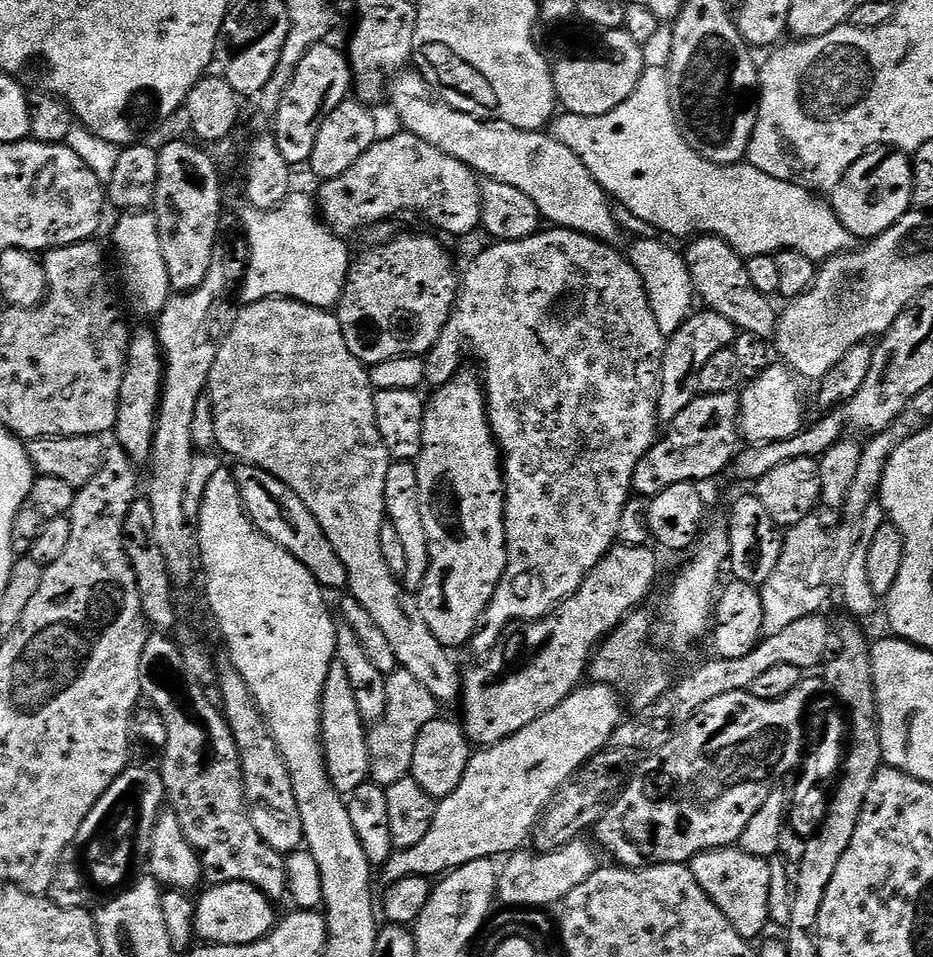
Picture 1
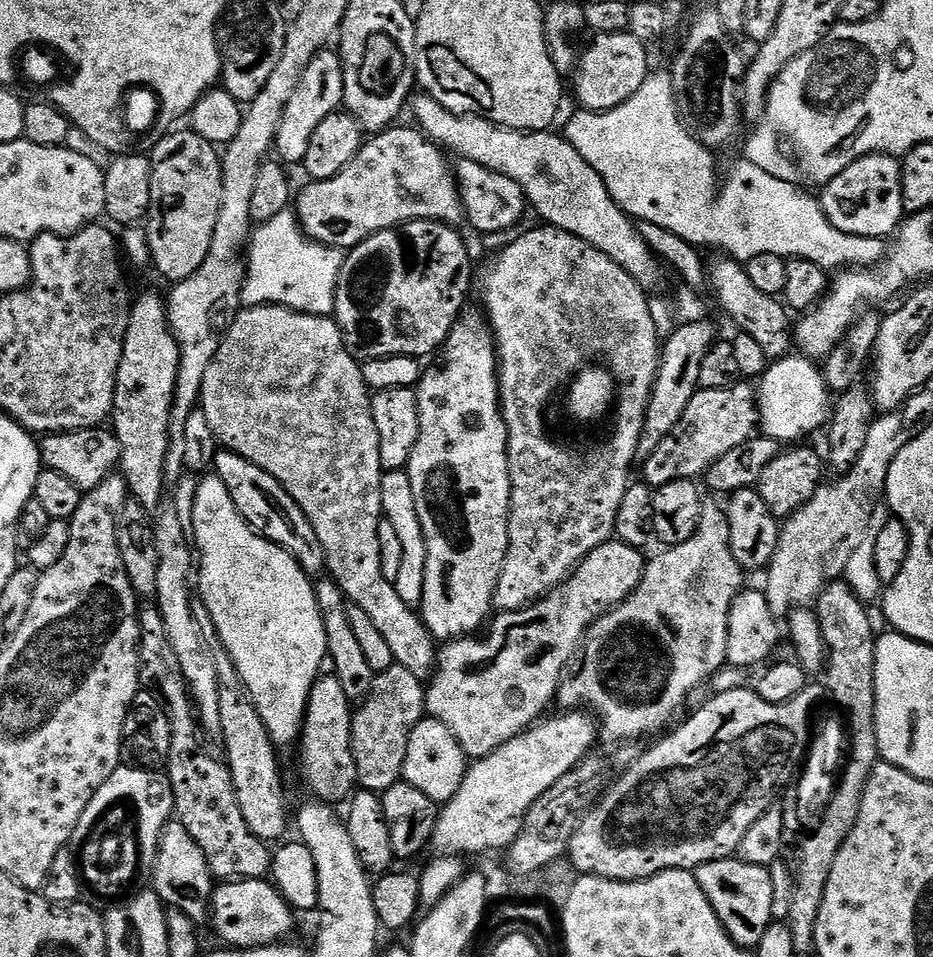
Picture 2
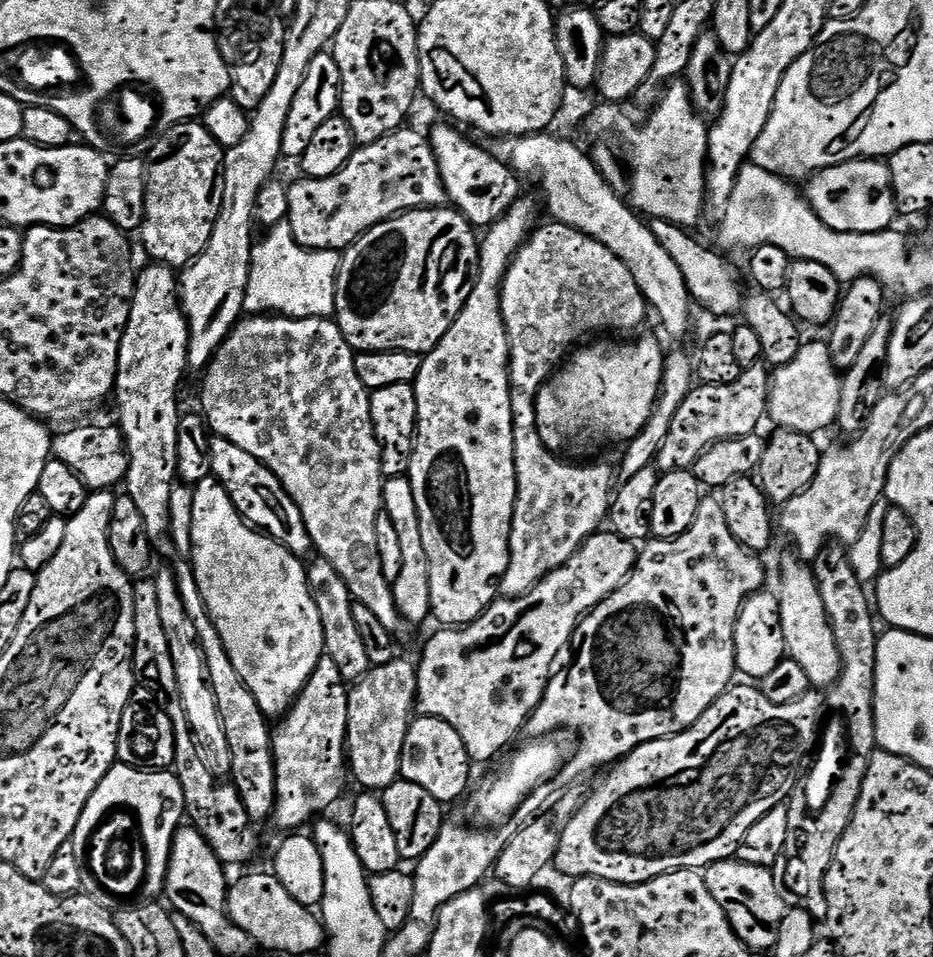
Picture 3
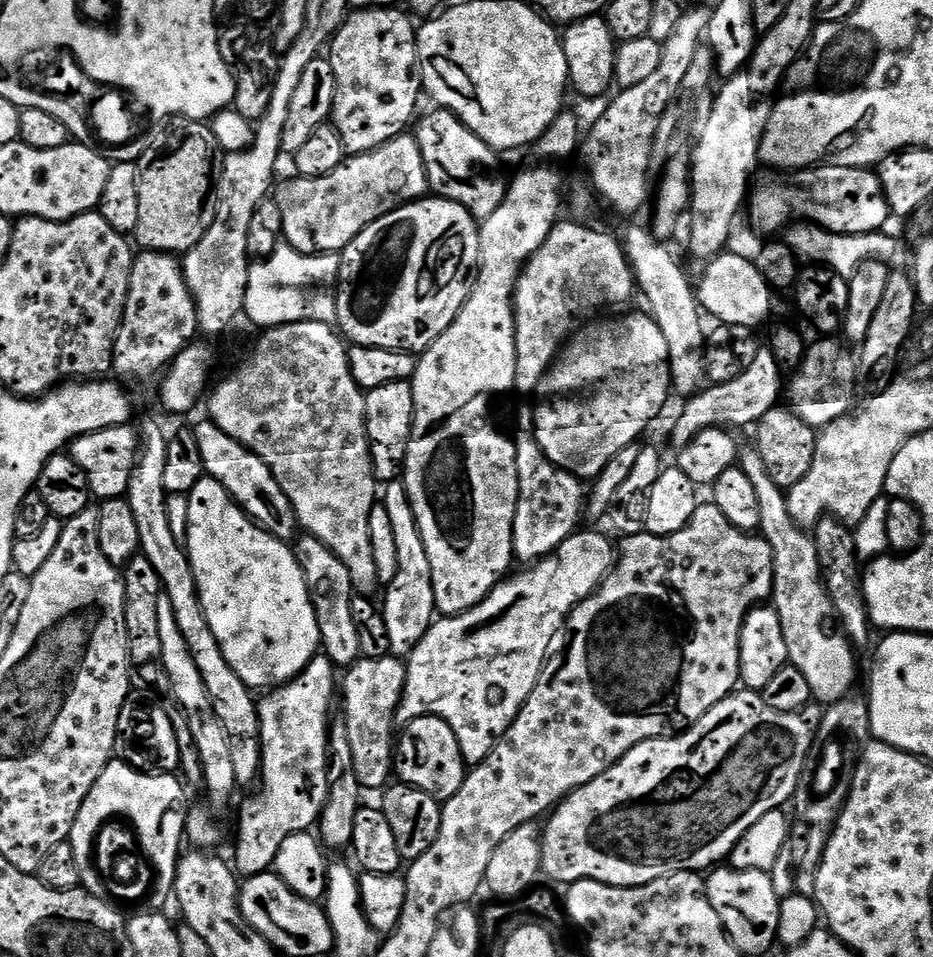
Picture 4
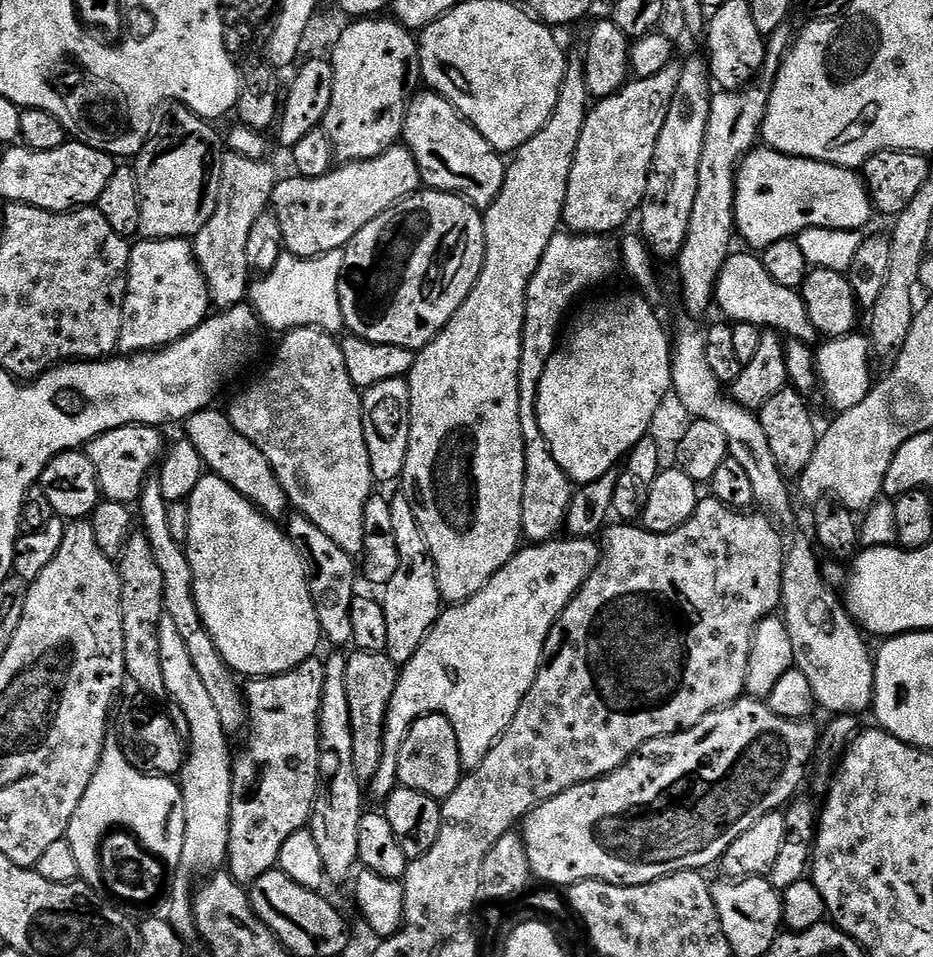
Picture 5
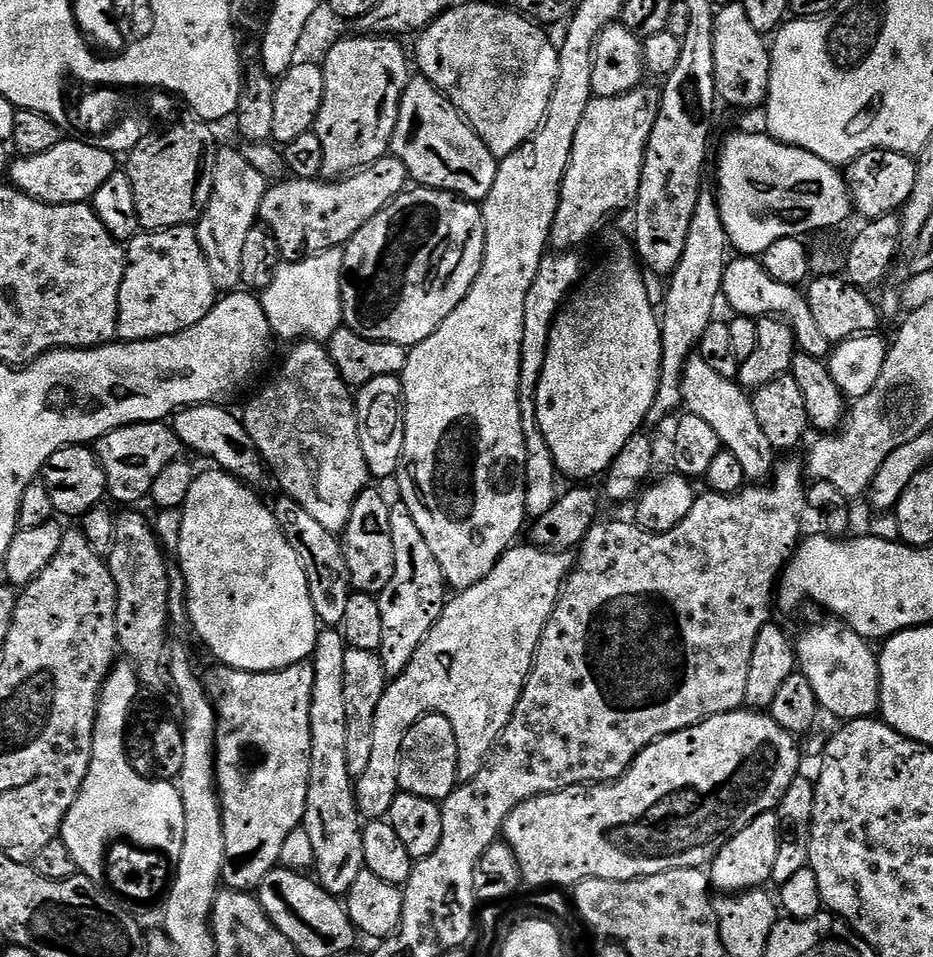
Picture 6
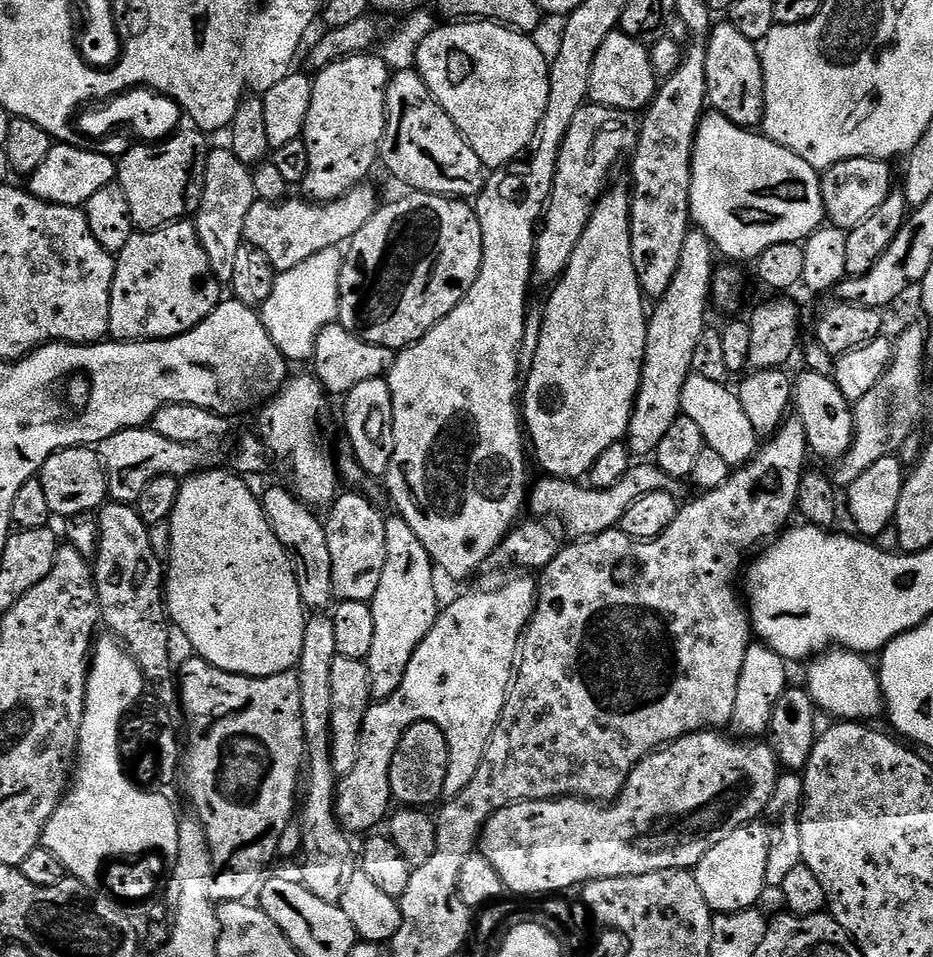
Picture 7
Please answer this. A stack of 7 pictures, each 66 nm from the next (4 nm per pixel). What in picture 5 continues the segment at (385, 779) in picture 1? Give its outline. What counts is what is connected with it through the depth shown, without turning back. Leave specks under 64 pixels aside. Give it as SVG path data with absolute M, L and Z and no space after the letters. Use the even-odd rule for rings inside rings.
M353 651L347 659L346 695L350 708L351 741L353 743L354 770L361 782L371 781L381 764L382 742L384 741L385 712L393 696L399 676L398 666L387 653Z

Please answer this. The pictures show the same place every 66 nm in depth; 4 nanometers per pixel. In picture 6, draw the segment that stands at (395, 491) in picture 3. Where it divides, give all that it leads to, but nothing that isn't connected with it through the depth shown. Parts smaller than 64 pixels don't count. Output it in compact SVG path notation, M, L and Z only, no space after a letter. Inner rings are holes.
M402 502L391 505L390 530L394 538L394 578L378 593L382 630L384 637L380 643L379 655L388 674L399 674L406 670L418 646L430 634L440 612L446 603L444 575L434 558L418 522L408 512Z

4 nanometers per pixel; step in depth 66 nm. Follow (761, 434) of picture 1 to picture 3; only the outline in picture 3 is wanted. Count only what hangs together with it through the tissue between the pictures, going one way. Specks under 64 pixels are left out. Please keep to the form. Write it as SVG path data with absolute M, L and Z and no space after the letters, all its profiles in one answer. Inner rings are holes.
M805 341L794 360L773 371L769 379L767 415L779 429L816 436L836 421L841 406L841 382L841 375L830 358L827 341Z

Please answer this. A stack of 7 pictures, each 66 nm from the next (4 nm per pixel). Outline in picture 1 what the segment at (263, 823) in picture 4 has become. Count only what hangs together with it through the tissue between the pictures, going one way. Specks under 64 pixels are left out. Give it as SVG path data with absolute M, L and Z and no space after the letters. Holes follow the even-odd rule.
M338 659L332 661L330 674L324 687L322 705L322 739L324 741L324 761L328 767L328 777L334 790L347 798L358 786L369 783L370 752L368 750L368 732L362 714L358 714L358 705L354 699L354 690L346 669Z

